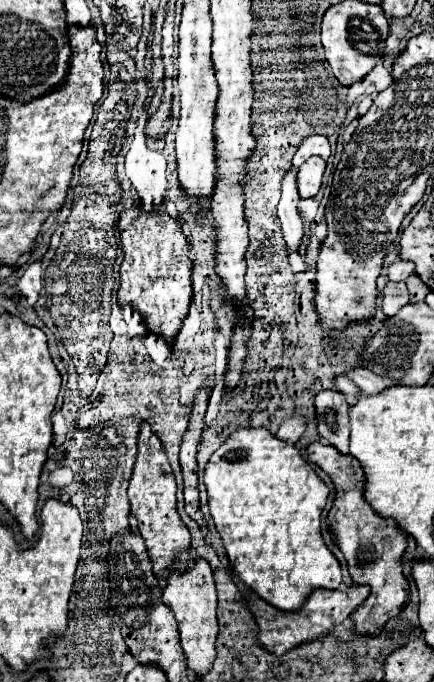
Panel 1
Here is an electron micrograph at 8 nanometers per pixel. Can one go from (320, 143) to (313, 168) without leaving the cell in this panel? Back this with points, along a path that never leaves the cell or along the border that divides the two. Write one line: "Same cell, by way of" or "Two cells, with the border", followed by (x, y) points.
Two cells, with the border (295, 170), (298, 170), (309, 158), (311, 158), (311, 156), (320, 156), (321, 158), (323, 158), (323, 160), (326, 161)

